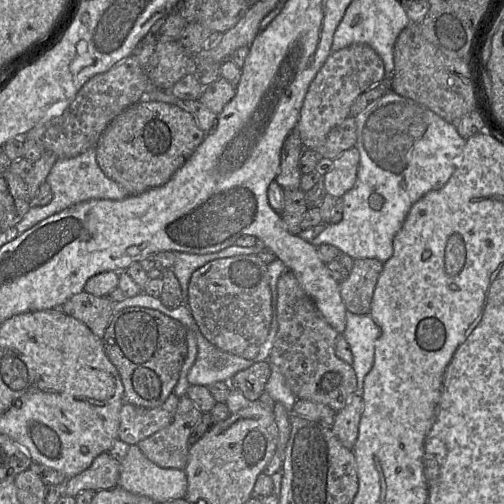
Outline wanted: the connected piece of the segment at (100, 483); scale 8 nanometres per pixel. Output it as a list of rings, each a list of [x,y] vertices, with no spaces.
[[[109,452],[98,455],[86,470],[70,477],[62,486],[62,495],[76,497],[83,490],[106,490],[118,485],[121,463]]]

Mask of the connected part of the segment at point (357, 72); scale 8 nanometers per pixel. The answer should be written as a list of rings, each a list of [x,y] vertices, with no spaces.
[[[352,44],[331,53],[312,80],[300,111],[296,130],[303,147],[313,151],[321,147],[325,143],[329,132],[350,115],[350,109],[355,100],[362,93],[385,79],[386,72],[381,57],[366,44]]]

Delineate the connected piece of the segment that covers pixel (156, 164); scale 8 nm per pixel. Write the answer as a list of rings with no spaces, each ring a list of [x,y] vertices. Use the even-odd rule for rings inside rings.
[[[141,100],[107,126],[95,149],[103,173],[130,195],[165,185],[188,161],[206,137],[187,110],[169,103]]]

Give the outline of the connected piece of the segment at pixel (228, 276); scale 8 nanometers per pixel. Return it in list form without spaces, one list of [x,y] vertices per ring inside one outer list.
[[[239,255],[208,262],[191,276],[187,306],[200,333],[216,348],[245,359],[257,356],[273,319],[267,264],[257,255]]]

